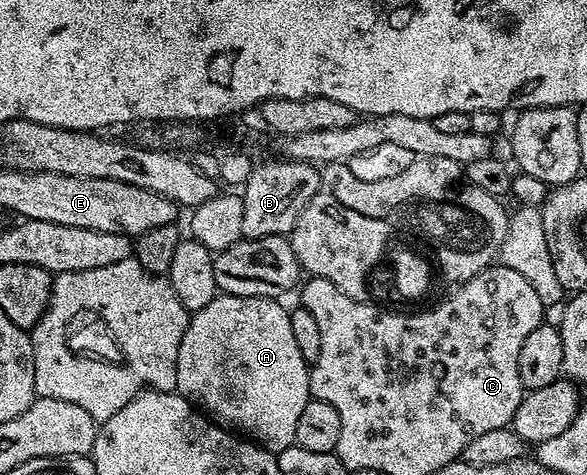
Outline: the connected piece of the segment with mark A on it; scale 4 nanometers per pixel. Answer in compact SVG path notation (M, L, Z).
M216 294L213 302L209 302L209 306L205 306L201 311L194 313L187 321L185 338L181 338L181 350L177 351L177 382L175 386L175 391L179 395L206 413L210 419L218 422L228 430L234 430L238 435L258 444L260 448L266 448L267 451L276 454L295 444L297 421L301 419L301 410L305 410L305 406L313 398L311 395L309 362L301 354L301 350L298 349L297 341L293 339L290 311L286 307L283 309L279 304L282 303L278 299L269 296L229 296L226 294Z

